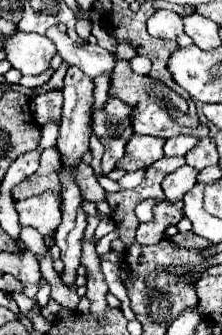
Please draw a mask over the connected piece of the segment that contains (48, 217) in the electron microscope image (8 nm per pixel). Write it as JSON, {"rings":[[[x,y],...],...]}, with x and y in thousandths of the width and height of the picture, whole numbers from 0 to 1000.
{"rings":[[[180,579],[126,597],[72,603],[72,633],[90,645],[90,675],[144,675],[162,681],[198,722],[252,693],[261,663],[279,657],[270,621],[270,591],[252,579]]]}

